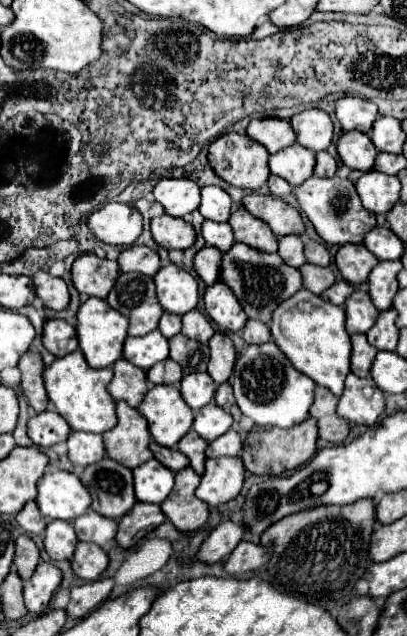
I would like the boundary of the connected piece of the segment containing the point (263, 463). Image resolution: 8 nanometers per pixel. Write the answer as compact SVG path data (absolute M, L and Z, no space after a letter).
M307 417L303 423L289 427L289 429L279 429L279 427L253 427L243 441L243 463L247 471L255 475L281 475L285 471L297 469L305 461L313 459L317 451L317 421L313 417Z

